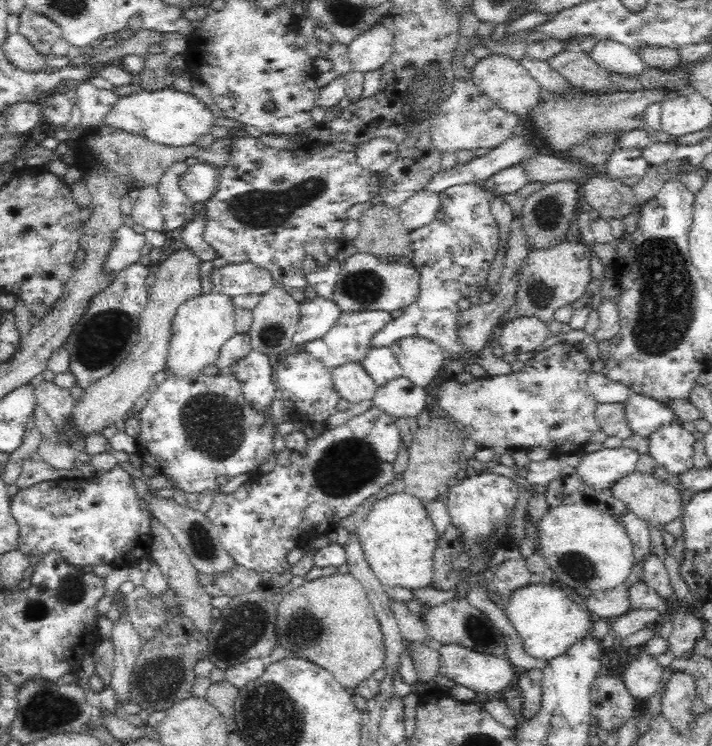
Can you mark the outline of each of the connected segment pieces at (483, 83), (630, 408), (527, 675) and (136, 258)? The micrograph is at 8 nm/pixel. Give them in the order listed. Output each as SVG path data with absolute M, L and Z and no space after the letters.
M497 54L488 55L475 64L471 74L471 79L476 83L478 90L506 112L524 117L540 104L540 83L520 61L511 57Z
M632 393L624 403L625 418L633 434L649 438L658 427L674 422L674 411L651 396Z
M542 669L526 670L518 676L516 687L522 697L522 717L532 719L542 706L543 696L543 673Z
M123 225L116 230L113 239L111 252L105 263L107 274L117 275L128 266L144 260L141 257L141 248L146 245L143 234L138 234L133 228Z

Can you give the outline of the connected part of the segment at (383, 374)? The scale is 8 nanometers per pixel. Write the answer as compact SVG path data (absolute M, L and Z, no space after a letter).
M372 347L360 363L379 387L402 377L401 366L390 347Z

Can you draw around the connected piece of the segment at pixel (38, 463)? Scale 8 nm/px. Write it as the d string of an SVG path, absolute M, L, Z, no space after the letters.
M32 456L23 459L22 470L14 485L17 486L18 490L26 490L26 488L30 488L34 484L48 482L48 480L82 478L83 474L76 466L72 470L60 470L60 468L54 468L48 462Z

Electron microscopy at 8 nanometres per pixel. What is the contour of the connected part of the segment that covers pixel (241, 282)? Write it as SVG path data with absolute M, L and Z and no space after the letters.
M251 263L228 264L212 272L213 290L226 296L239 294L263 295L274 287L275 280L271 273Z

